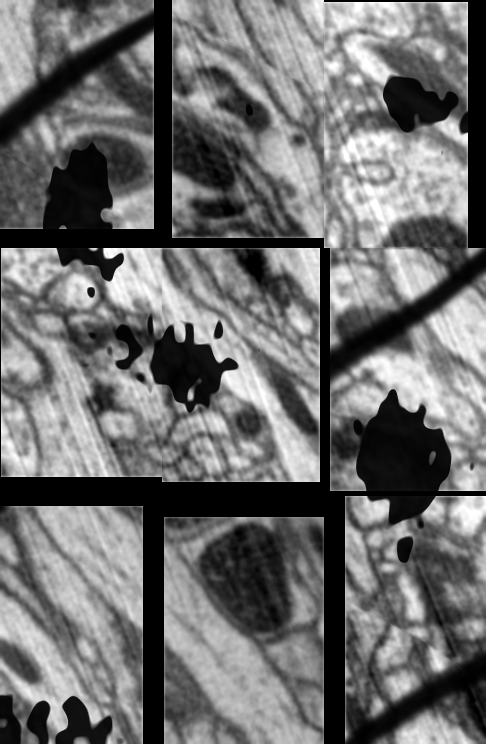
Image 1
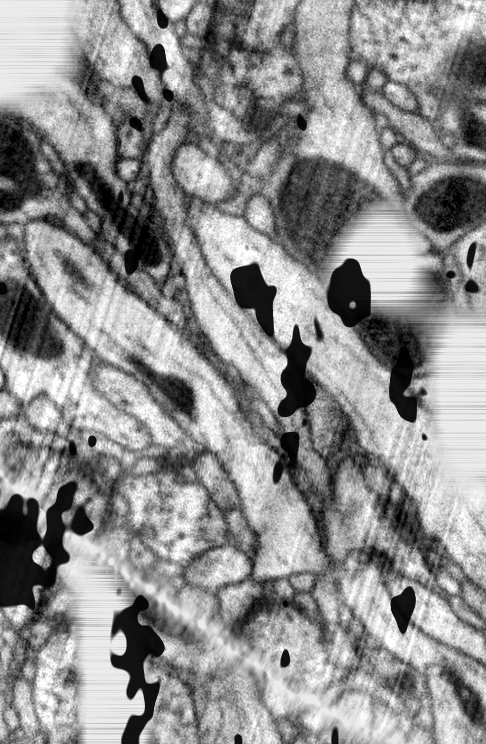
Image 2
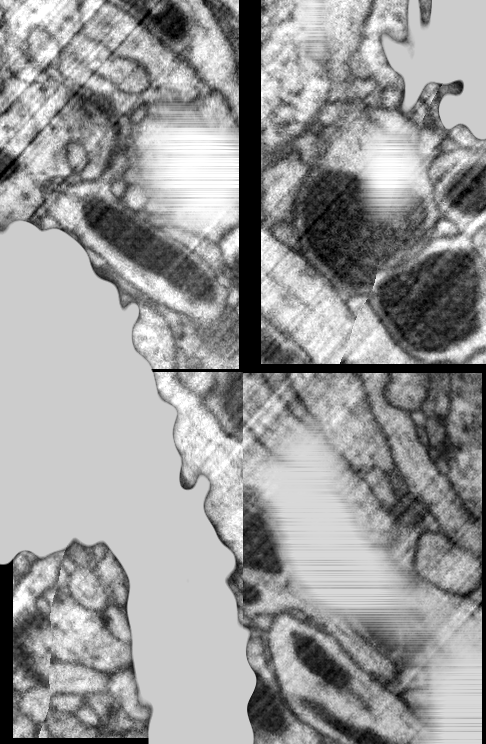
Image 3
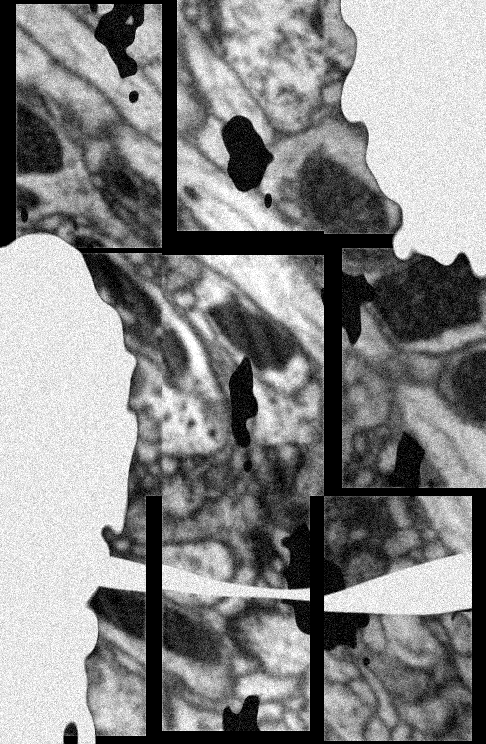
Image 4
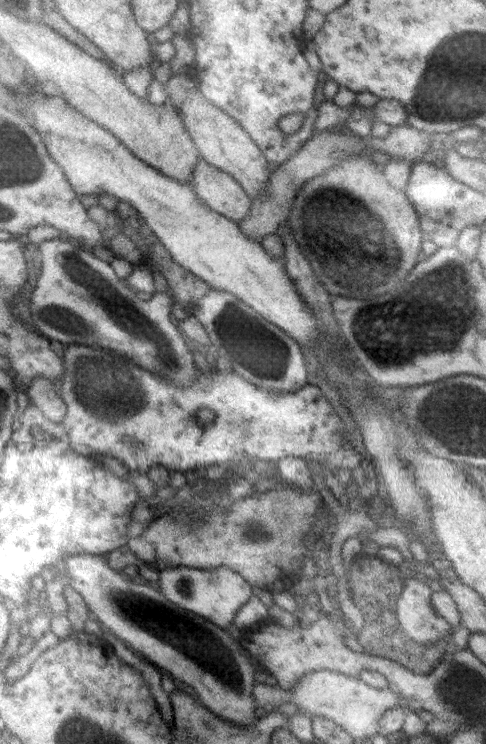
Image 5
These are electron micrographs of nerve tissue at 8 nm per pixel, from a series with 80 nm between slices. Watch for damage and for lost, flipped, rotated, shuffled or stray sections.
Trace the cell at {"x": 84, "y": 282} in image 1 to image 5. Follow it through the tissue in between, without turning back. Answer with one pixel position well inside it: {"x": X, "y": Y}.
{"x": 216, "y": 594}

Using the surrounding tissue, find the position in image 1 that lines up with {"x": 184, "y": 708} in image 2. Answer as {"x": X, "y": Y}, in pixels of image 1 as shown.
{"x": 22, "y": 434}

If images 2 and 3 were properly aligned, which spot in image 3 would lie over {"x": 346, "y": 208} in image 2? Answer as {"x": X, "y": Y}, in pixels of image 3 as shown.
{"x": 367, "y": 216}

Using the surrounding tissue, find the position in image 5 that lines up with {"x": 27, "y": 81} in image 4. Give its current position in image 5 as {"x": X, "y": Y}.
{"x": 10, "y": 94}

